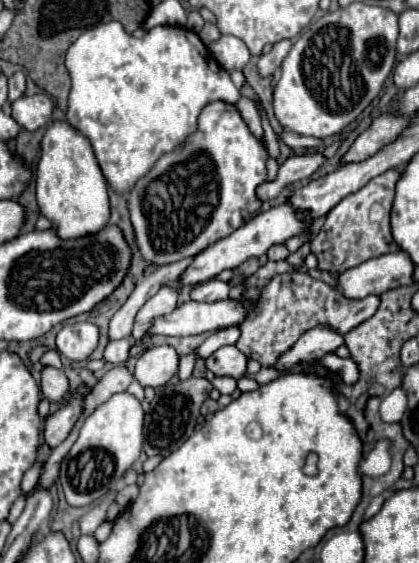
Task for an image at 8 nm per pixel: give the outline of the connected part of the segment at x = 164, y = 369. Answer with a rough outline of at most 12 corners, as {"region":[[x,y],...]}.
{"region":[[152,346],[138,356],[134,378],[160,388],[178,372],[172,346]]}

